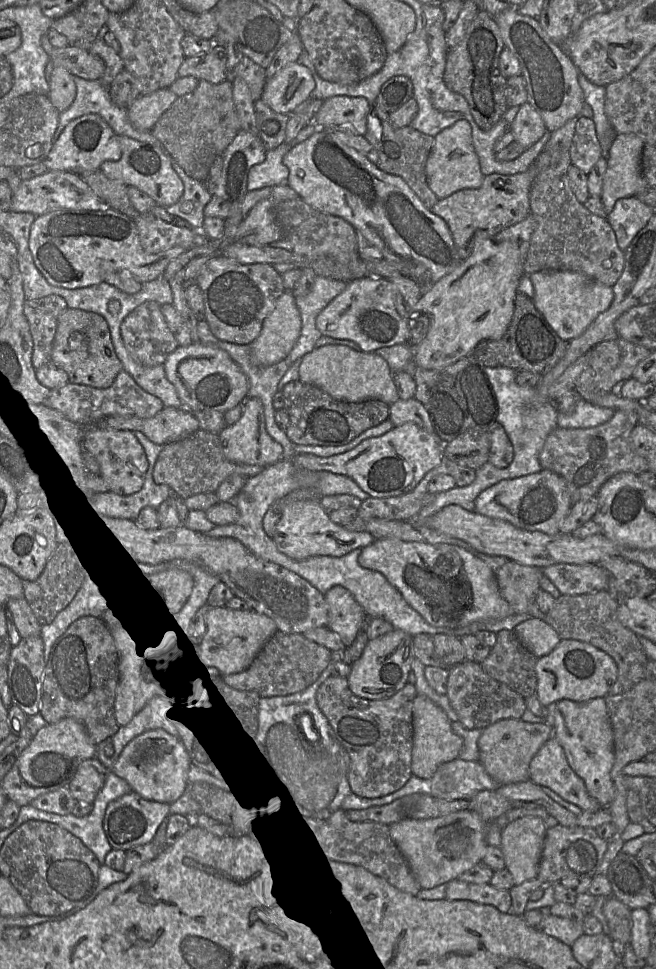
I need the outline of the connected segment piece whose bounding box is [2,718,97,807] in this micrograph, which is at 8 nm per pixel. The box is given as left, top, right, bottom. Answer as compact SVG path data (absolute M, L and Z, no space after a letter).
M64 718L55 724L48 724L32 738L29 746L21 753L2 780L2 788L9 800L20 807L31 804L40 795L68 786L78 766L84 760L95 758L97 746L90 740L84 725L74 718Z

